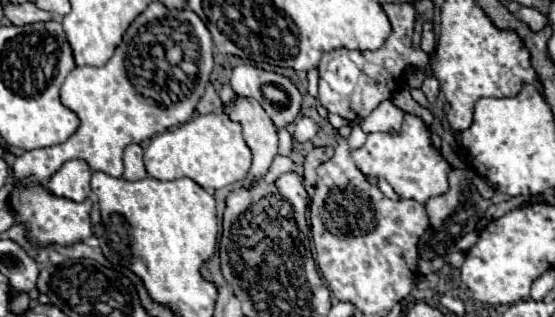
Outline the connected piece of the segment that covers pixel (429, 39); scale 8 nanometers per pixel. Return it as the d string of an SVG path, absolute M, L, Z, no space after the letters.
M425 23L425 25L423 25L421 49L423 49L425 53L433 53L433 51L435 51L435 33L433 33L433 25L431 25L431 23Z

